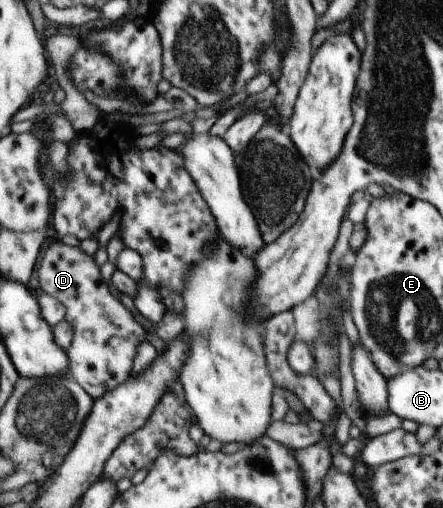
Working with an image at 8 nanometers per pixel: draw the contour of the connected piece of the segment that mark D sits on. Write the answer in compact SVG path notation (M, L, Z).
M62 241L54 242L45 251L39 266L39 280L41 280L41 288L44 292L40 298L40 305L45 320L54 327L65 320L74 326L74 339L67 352L75 380L81 383L93 399L105 397L133 376L137 352L148 337L145 328L133 318L133 314L112 293L110 286L104 281L99 266L95 264L93 256L85 254L79 246L68 246Z

